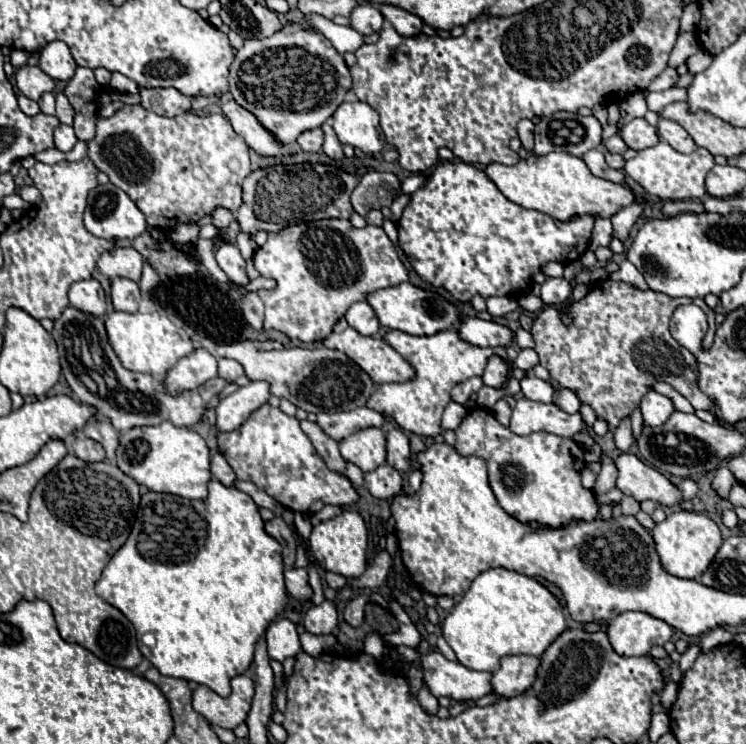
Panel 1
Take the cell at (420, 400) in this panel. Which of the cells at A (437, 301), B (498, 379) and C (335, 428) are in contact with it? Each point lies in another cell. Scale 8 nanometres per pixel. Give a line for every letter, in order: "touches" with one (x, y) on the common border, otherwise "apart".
A: touches (419, 335)
B: touches (489, 359)
C: touches (377, 411)

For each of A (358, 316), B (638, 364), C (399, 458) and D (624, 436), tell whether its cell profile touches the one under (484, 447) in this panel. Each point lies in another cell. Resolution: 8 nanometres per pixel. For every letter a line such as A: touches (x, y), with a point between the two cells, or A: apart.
A: apart
B: apart
C: apart
D: apart

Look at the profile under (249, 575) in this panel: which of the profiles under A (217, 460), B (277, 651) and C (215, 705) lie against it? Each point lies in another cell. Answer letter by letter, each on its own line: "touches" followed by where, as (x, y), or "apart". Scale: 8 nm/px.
A: touches (221, 483)
B: touches (268, 625)
C: touches (216, 692)

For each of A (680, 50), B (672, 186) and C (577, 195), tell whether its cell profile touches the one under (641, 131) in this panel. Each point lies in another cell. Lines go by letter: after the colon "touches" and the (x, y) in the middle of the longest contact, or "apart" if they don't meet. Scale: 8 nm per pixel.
A: apart
B: touches (648, 146)
C: apart

